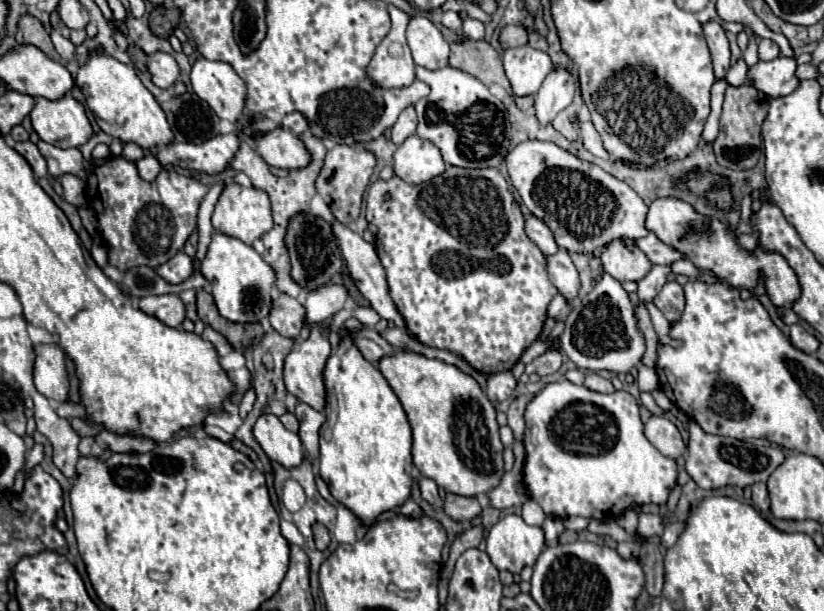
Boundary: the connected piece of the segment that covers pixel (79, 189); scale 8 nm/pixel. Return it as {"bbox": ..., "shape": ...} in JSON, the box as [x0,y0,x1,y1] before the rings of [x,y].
{"bbox":[60,175,86,207],"shape":[[[64,175],[64,177],[60,179],[60,183],[62,183],[62,187],[64,187],[64,199],[66,199],[68,203],[80,207],[80,205],[86,201],[86,197],[84,197],[84,183],[82,183],[78,177],[74,177],[74,175]]]}

